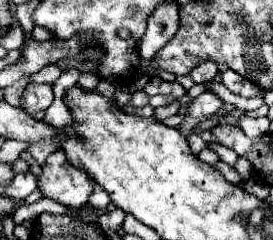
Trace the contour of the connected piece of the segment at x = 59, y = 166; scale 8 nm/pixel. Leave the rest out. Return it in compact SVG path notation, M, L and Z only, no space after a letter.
M61 149L51 153L43 163L43 175L39 179L39 189L45 197L67 205L81 207L93 193L95 181L81 167L73 167Z

